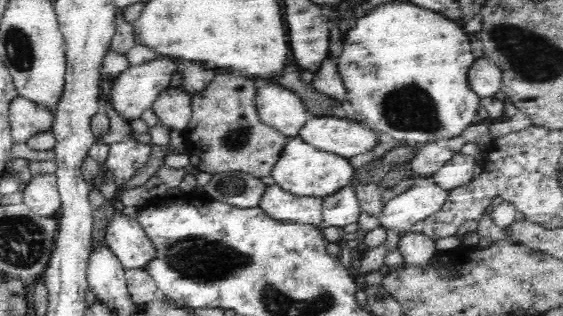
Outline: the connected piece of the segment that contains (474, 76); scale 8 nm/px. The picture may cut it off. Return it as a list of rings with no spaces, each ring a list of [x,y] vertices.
[[[475,59],[467,73],[468,84],[480,99],[494,96],[501,90],[502,70],[488,59]]]

